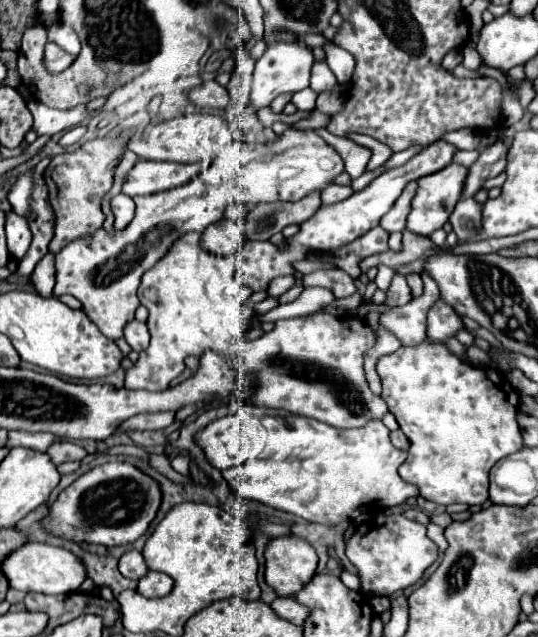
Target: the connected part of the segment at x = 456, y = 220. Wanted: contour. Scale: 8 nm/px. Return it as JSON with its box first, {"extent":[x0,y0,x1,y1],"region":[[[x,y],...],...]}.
{"extent":[450,197,482,241],"region":[[[474,197],[460,199],[450,215],[450,223],[460,241],[472,239],[474,233],[478,233],[478,225],[482,225],[482,203]]]}

